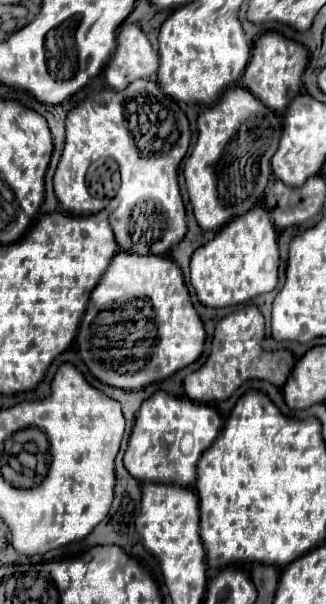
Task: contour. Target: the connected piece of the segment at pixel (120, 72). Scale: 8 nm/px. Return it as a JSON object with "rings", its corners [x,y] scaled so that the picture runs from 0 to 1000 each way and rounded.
{"rings":[[[380,40],[356,63],[356,83],[319,116],[344,149],[380,149],[417,129],[466,129],[485,116],[485,89],[417,40]]]}

